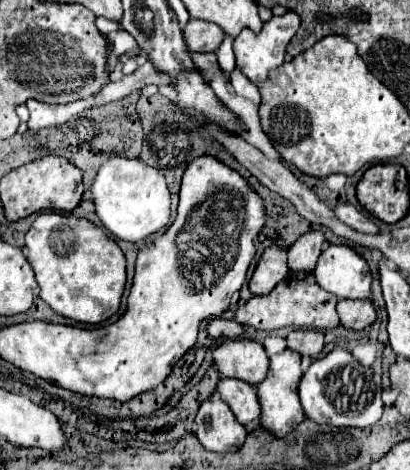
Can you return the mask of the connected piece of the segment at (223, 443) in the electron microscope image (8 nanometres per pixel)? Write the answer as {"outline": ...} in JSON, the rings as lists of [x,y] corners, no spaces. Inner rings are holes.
{"outline":[[[217,395],[201,403],[195,423],[195,435],[207,451],[231,453],[245,443],[245,427],[235,421],[235,415],[231,413],[229,405]]]}

